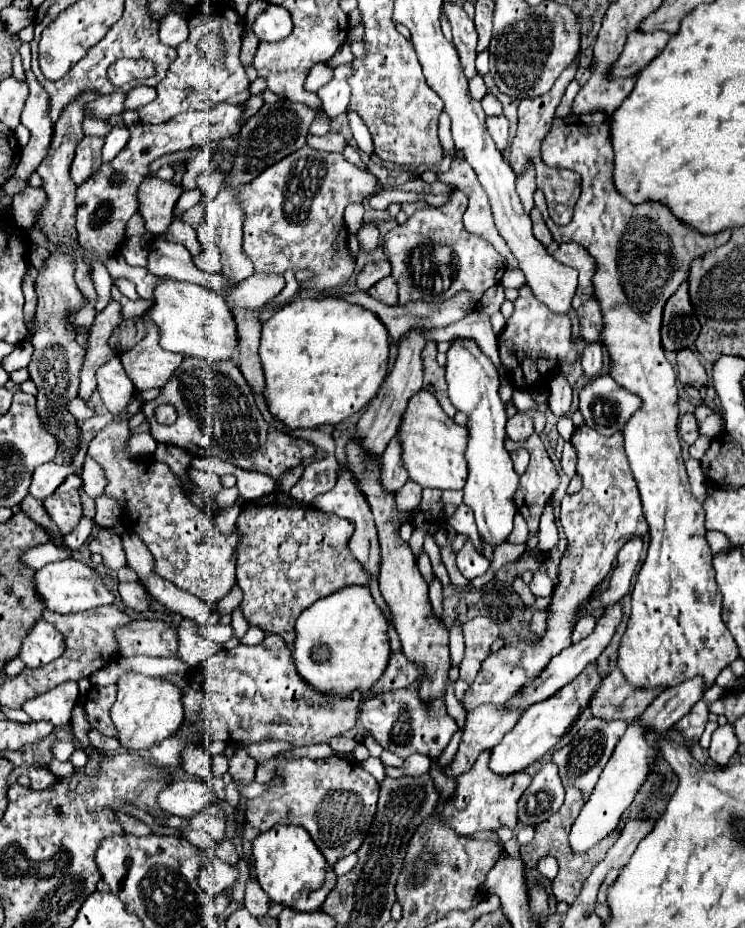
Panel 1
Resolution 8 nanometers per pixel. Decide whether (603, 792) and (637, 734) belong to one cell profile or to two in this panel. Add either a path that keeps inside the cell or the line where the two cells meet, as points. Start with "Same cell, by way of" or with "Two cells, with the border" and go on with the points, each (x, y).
Same cell, by way of (625, 762)

